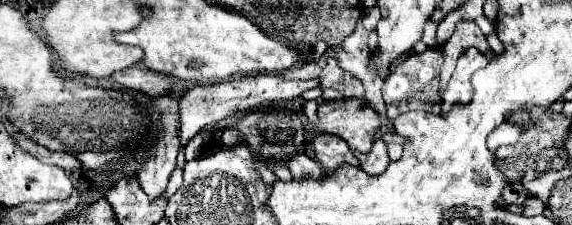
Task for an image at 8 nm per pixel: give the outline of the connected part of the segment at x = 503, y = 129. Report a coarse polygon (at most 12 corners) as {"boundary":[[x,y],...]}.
{"boundary":[[511,124],[497,126],[487,136],[487,148],[515,144],[521,130]]}

